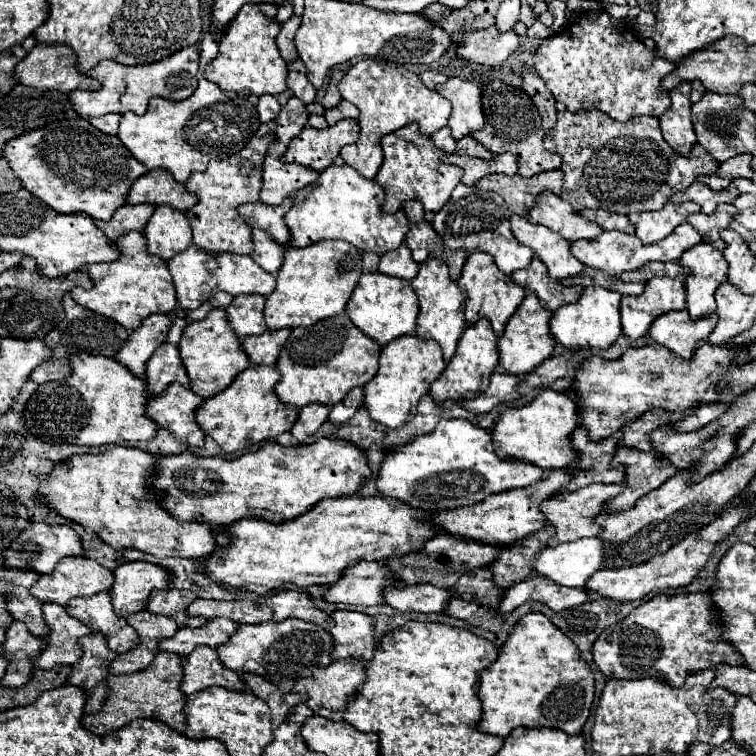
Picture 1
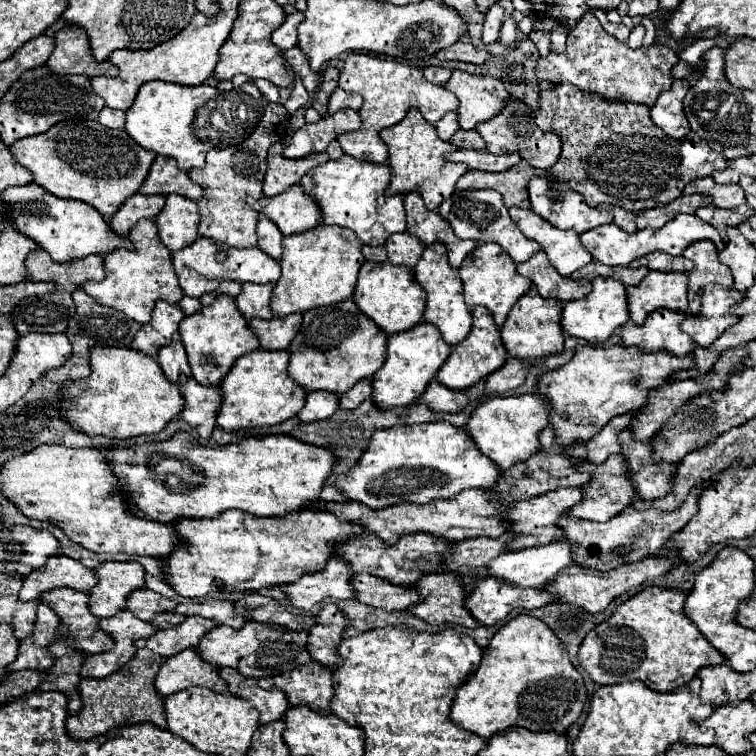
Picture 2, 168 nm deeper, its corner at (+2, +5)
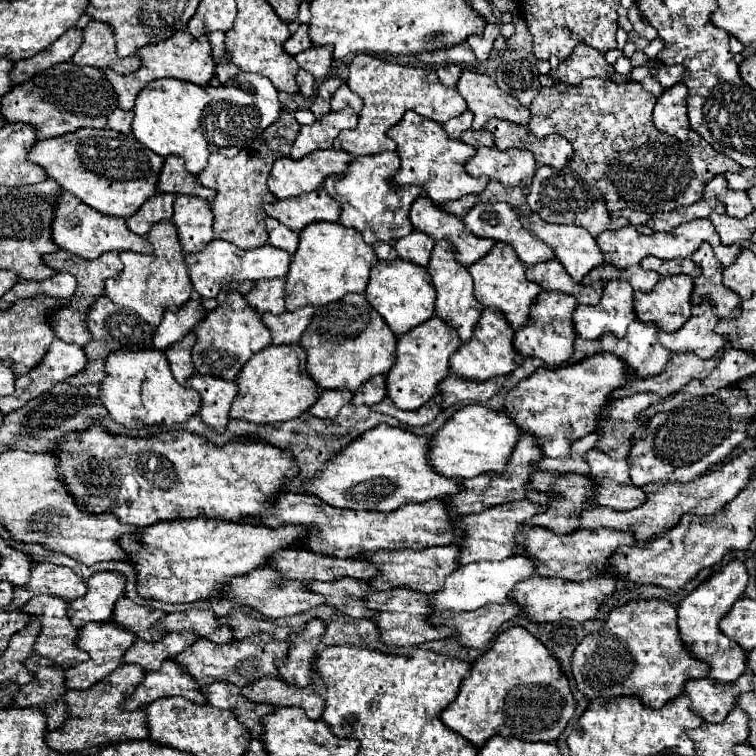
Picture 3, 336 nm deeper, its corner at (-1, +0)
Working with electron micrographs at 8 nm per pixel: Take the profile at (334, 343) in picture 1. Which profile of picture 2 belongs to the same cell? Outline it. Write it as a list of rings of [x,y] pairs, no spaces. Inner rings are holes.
[[[352,299],[338,305],[310,309],[304,313],[302,327],[290,343],[290,379],[306,391],[346,393],[360,379],[372,377],[386,361],[386,333],[368,319]]]

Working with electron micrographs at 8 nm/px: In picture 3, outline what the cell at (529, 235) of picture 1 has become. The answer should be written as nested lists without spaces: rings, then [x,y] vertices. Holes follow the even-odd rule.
[[[537,214],[529,216],[525,222],[531,236],[543,240],[553,248],[555,258],[563,264],[575,282],[581,282],[589,270],[603,264],[603,254],[587,230],[579,226],[549,224],[543,222]]]

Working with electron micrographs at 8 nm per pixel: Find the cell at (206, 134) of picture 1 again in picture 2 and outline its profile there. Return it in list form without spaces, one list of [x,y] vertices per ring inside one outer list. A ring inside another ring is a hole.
[[[148,81],[140,87],[130,111],[126,111],[126,133],[144,149],[174,157],[180,169],[190,171],[204,165],[204,157],[212,147],[226,149],[248,139],[266,107],[260,97],[260,89],[252,81],[224,93],[208,83],[190,87],[170,81]]]

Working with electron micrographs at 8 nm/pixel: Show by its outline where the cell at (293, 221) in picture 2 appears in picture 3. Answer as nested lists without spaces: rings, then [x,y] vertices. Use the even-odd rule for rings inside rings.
[[[317,188],[303,196],[265,204],[263,210],[267,216],[273,216],[293,232],[301,232],[311,222],[337,222],[341,212],[339,204],[329,198],[323,188]]]

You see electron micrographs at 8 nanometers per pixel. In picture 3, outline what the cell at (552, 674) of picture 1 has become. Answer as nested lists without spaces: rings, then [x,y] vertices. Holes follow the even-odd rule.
[[[525,628],[501,632],[481,658],[473,662],[471,676],[461,682],[455,702],[441,712],[441,722],[481,748],[491,736],[513,736],[527,742],[555,742],[577,708],[569,680],[557,658]]]

